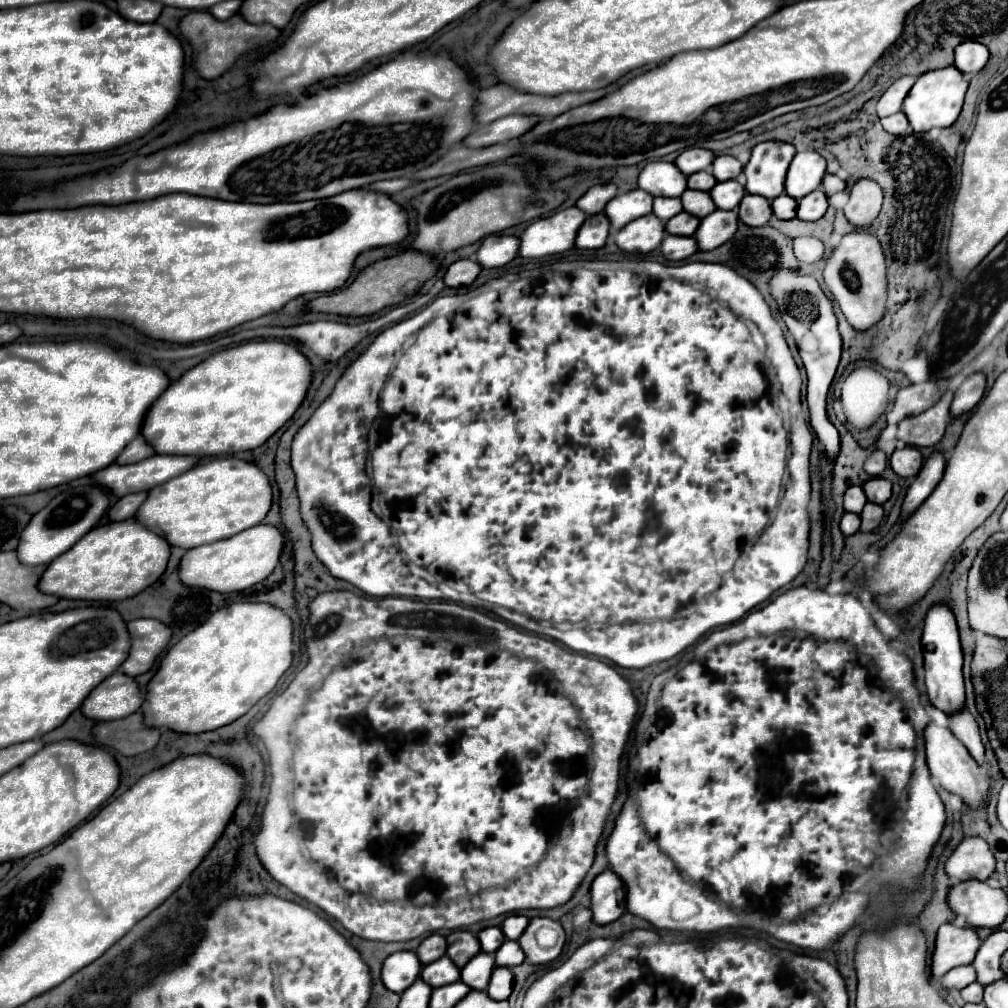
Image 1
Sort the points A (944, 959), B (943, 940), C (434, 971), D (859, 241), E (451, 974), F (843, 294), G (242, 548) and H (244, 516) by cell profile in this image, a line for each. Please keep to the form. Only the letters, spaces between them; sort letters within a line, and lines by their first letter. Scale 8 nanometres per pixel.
A B
C E
D F
G
H

